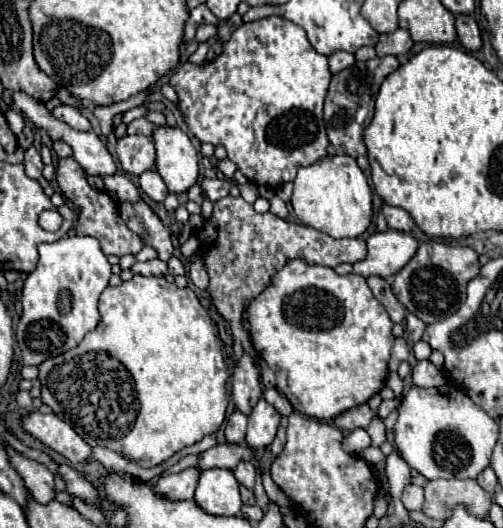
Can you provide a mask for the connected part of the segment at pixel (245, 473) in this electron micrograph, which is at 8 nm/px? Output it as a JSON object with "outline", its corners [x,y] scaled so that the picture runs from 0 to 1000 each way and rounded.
{"outline":[[[477,875],[473,886],[465,890],[465,902],[469,902],[469,909],[481,920],[489,920],[493,928],[501,928],[505,924],[505,905],[509,905],[509,886],[497,875]]]}

